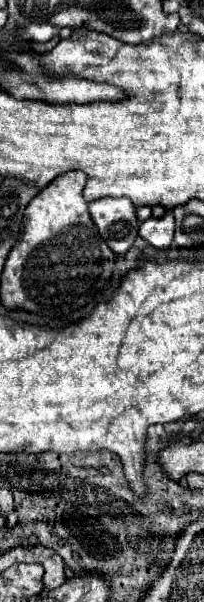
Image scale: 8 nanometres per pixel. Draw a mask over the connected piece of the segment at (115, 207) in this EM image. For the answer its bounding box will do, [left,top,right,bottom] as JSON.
[90,197,138,255]

